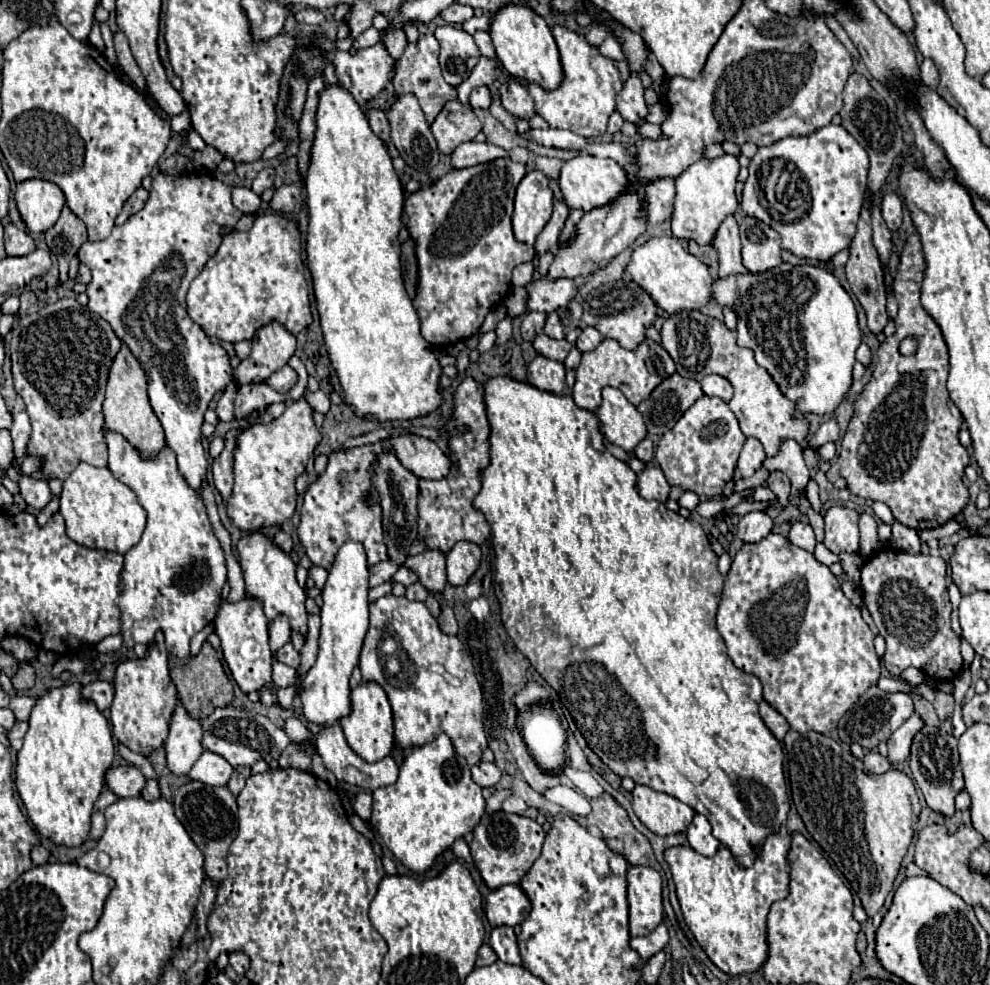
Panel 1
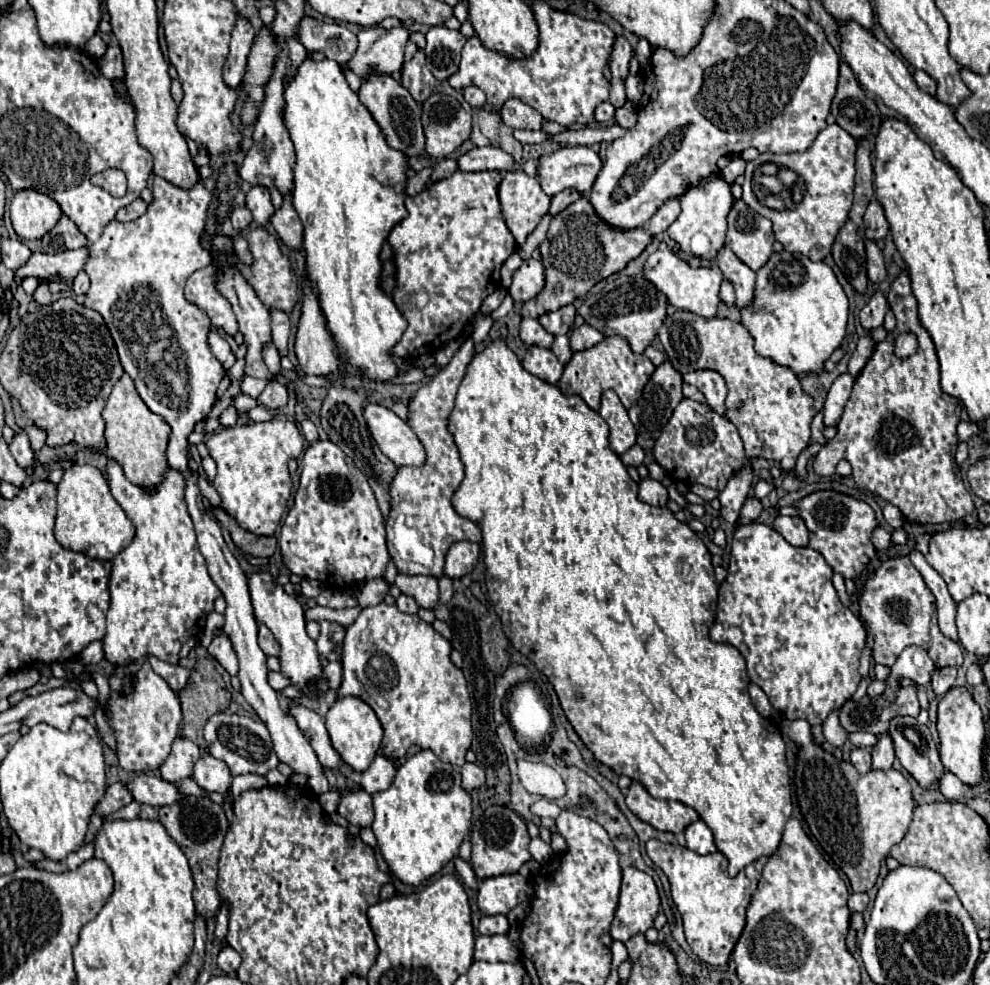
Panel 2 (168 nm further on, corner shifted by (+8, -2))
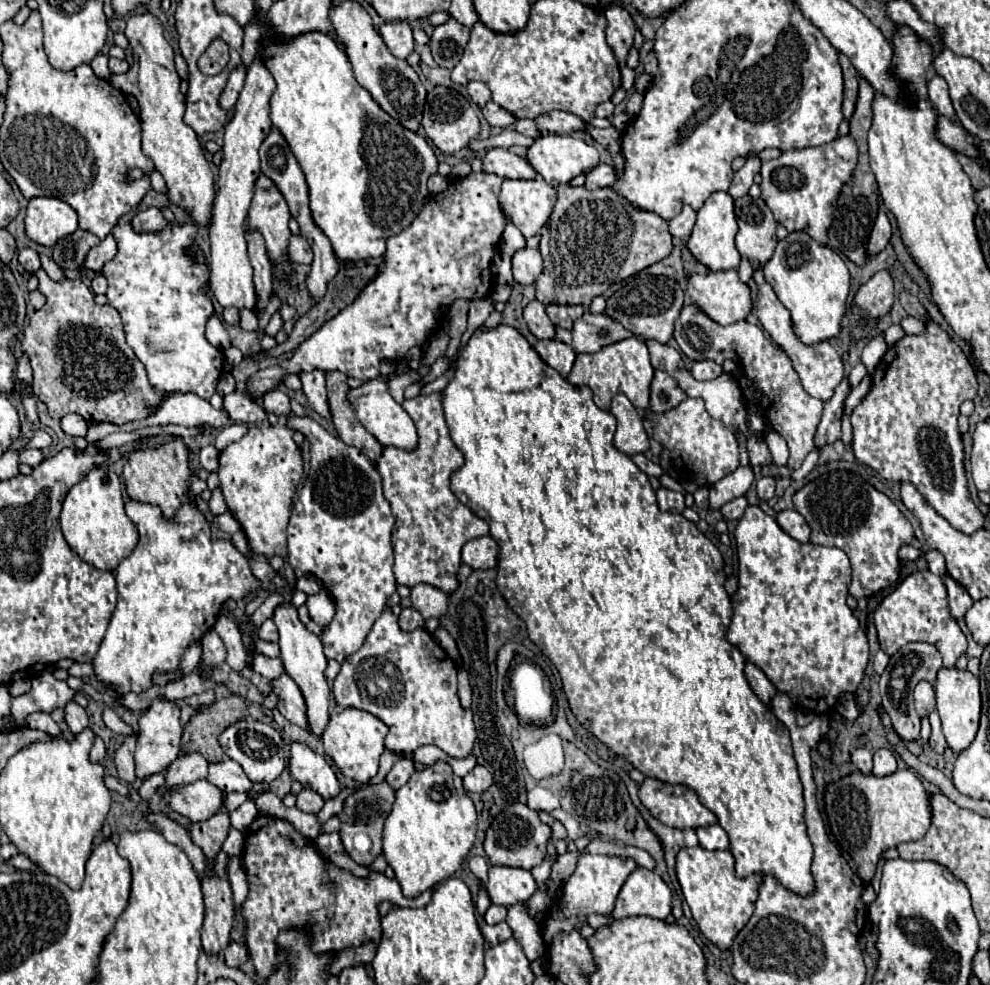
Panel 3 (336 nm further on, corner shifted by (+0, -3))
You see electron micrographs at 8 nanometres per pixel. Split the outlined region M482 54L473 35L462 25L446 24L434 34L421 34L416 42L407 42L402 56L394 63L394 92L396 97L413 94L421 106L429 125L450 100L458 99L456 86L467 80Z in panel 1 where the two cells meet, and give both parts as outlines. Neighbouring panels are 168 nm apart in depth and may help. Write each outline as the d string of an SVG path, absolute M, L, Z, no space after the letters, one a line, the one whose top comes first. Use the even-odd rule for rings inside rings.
M448 23L439 26L434 35L440 45L439 63L443 79L450 86L459 86L477 66L481 51L473 35L464 30L462 25Z
M421 34L416 42L407 42L402 56L394 63L394 92L396 97L413 94L421 106L425 120L429 125L441 113L443 106L450 100L458 99L456 87L450 86L443 79L439 63L440 45L434 34Z

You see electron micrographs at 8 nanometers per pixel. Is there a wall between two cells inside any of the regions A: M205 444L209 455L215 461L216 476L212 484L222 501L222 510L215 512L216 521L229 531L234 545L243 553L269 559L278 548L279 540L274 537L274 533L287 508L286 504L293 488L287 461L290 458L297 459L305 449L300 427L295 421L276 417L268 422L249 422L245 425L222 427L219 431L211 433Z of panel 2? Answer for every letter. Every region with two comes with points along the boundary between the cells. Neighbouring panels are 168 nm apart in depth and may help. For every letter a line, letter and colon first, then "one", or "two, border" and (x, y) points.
A: two, border (221, 510), (228, 513), (248, 531), (257, 535), (273, 537)

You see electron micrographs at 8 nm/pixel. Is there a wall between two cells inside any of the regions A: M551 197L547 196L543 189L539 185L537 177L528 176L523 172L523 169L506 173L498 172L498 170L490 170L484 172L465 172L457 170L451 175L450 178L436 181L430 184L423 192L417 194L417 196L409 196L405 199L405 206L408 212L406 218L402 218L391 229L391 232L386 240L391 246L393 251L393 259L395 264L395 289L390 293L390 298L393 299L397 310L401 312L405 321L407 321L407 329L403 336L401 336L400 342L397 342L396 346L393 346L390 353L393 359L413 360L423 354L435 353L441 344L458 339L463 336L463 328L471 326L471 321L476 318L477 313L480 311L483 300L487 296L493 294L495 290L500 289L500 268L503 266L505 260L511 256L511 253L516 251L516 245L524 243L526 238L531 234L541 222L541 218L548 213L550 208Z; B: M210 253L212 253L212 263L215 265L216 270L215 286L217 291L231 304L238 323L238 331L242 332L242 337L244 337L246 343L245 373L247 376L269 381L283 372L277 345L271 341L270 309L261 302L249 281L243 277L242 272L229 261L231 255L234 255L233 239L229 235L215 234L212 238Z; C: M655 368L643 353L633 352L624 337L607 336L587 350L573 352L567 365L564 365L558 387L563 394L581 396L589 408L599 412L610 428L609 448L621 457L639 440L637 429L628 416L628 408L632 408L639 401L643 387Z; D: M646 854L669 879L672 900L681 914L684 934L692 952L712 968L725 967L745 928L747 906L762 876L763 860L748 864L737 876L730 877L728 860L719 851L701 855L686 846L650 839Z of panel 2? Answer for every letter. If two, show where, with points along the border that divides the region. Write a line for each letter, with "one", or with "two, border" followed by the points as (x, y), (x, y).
A: two, border (504, 173), (498, 183), (498, 202), (504, 222), (516, 244)
B: two, border (270, 341), (261, 349), (261, 355), (266, 367), (275, 375)
C: two, border (627, 409), (618, 397), (610, 389), (607, 389), (600, 397), (598, 410)
D: one

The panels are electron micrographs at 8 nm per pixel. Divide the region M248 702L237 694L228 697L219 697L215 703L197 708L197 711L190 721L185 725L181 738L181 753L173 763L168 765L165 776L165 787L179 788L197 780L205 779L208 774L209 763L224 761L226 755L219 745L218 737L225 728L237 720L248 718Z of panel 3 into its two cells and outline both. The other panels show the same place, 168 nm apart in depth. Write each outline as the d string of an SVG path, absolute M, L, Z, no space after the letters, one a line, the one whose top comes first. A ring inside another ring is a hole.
M237 694L219 697L215 703L197 708L185 725L181 738L181 753L198 751L208 763L224 761L226 755L218 737L237 720L248 718L248 702Z
M198 751L180 753L179 757L168 765L164 785L167 788L179 788L205 779L208 774L208 765L205 756Z

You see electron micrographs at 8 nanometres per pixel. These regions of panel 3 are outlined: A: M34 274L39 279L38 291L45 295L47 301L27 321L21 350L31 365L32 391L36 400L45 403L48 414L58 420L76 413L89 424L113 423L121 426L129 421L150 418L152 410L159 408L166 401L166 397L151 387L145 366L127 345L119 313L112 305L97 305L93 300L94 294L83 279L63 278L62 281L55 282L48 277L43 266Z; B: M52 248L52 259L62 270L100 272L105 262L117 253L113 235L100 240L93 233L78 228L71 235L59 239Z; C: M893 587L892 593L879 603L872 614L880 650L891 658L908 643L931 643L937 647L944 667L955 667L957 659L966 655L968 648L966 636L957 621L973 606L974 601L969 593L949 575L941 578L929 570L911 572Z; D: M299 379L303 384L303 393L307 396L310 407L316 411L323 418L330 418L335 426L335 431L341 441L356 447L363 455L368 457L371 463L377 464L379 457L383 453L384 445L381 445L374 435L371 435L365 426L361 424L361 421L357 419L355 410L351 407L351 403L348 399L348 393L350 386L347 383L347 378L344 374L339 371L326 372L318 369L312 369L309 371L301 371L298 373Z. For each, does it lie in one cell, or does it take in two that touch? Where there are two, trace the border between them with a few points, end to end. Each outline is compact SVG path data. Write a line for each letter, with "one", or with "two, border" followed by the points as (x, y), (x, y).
A: one
B: two, border (100, 242), (95, 244), (86, 253), (81, 263), (82, 269)
C: two, border (942, 578), (941, 581), (947, 595), (948, 610), (956, 621)
D: two, border (327, 372), (325, 391), (330, 417)

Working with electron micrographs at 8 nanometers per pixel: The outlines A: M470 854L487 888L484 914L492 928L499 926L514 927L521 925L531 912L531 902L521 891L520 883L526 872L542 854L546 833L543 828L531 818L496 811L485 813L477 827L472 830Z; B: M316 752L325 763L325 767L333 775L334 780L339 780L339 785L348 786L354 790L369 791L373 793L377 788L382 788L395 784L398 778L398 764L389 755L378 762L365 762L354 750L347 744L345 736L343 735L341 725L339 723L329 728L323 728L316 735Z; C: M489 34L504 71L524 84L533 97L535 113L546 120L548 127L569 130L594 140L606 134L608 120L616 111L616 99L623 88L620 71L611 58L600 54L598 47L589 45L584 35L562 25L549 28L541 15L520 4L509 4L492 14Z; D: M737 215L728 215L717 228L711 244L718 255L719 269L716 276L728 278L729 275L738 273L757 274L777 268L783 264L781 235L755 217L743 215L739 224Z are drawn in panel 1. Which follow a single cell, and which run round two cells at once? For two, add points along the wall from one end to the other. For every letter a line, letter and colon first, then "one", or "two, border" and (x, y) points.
A: two, border (519, 885), (517, 883), (507, 883), (487, 890)
B: one
C: two, border (552, 28), (563, 72), (560, 84), (547, 90), (537, 83), (520, 81)
D: two, border (739, 224), (741, 262), (748, 272)

